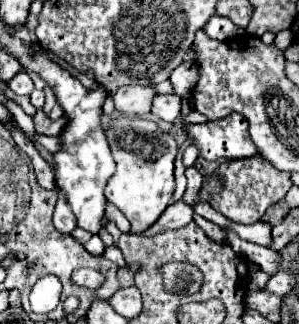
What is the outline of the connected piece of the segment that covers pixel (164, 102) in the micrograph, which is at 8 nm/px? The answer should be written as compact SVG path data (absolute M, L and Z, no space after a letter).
M159 96L153 102L153 114L165 122L175 122L181 116L181 98L179 96Z

